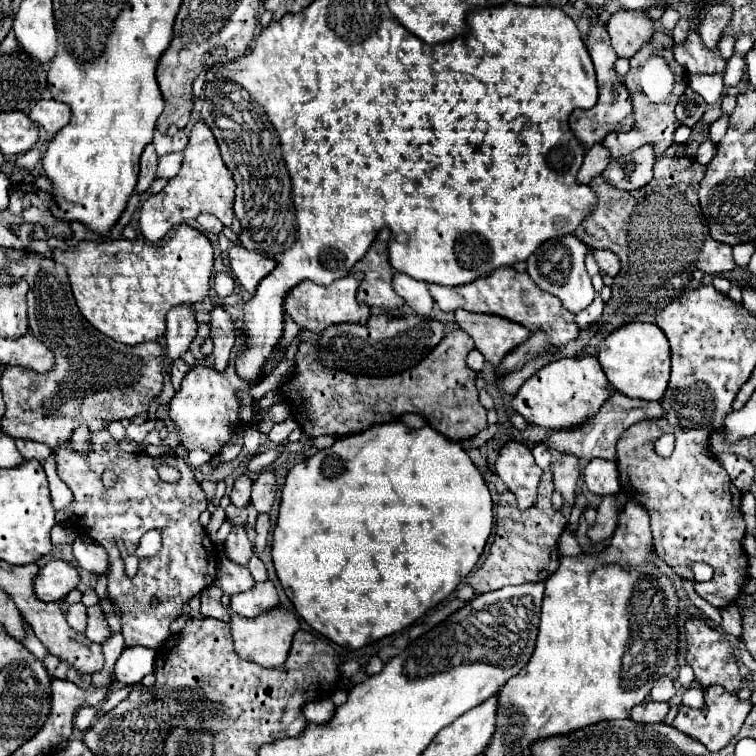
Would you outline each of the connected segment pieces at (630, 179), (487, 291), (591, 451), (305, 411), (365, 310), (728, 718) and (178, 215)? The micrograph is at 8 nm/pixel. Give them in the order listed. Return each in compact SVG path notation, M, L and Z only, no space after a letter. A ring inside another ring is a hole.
M645 144L635 152L621 156L619 160L611 160L603 176L609 184L621 190L637 190L651 182L653 164L655 164L653 144Z
M509 266L497 268L485 278L477 278L463 286L439 286L439 284L427 284L431 296L439 304L443 312L455 312L457 308L465 308L479 314L497 314L507 320L519 322L531 332L545 330L555 344L567 344L569 340L575 340L579 336L579 326L575 324L575 314L567 312L563 304L559 304L557 296L551 296L549 292L543 292L525 272L517 272Z
M611 390L609 400L599 408L597 414L593 414L583 426L577 428L565 428L565 430L549 430L549 448L557 450L561 454L573 454L575 458L585 458L585 462L589 462L591 458L607 458L607 460L615 460L617 458L617 450L615 444L619 440L619 436L633 424L647 420L647 418L659 418L663 414L663 408L659 402L647 402L647 400L639 400L639 398L629 398L617 390Z
M457 328L449 332L415 368L387 378L371 378L323 368L317 362L315 338L309 338L299 346L295 356L295 376L291 384L283 384L283 394L291 400L293 418L311 438L323 434L353 434L375 424L395 422L401 414L415 412L449 440L461 442L487 428L487 410L477 400L477 374L471 372L465 362L471 348L471 336Z
M353 274L339 278L329 286L319 286L315 282L301 282L291 292L287 292L287 296L285 296L285 312L301 328L307 328L307 330L311 330L315 334L323 332L331 324L341 324L341 322L365 324L367 318L369 318L369 306L357 304L357 300L355 300L357 288L359 288L359 280Z
M709 686L709 688L705 688L705 708L691 710L687 706L681 706L673 720L673 726L677 730L681 730L683 734L705 744L709 750L721 750L723 746L727 746L731 742L731 738L737 736L749 710L751 710L749 702L741 702L735 694L727 692L723 686Z
M195 122L195 126L191 128L189 144L185 146L183 152L181 170L165 184L161 192L147 196L143 200L139 208L139 230L149 242L157 242L173 226L197 218L201 212L215 214L225 226L231 226L233 222L237 222L233 214L233 198L235 198L235 182L229 168L221 160L219 146L215 144L211 128L203 122Z

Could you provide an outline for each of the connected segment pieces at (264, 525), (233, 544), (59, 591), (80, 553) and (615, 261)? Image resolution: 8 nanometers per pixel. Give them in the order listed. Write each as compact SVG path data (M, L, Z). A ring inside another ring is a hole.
M259 514L257 516L257 526L255 526L255 532L257 532L257 546L255 546L255 552L261 554L265 544L267 544L267 534L271 530L271 518L269 514Z
M245 526L233 528L233 532L225 540L225 548L227 548L229 560L233 560L235 564L241 564L241 566L247 566L249 558L253 556L253 550L251 550L251 544L247 540Z
M51 560L43 568L39 568L37 578L33 580L33 588L39 600L57 602L65 598L79 582L77 568L63 560Z
M79 534L75 538L73 544L73 556L79 562L79 566L87 572L95 572L95 574L105 574L107 572L107 552L105 548L101 548L99 544L95 544L91 538L87 538L85 534Z
M593 250L593 256L595 256L595 262L603 274L617 276L621 266L619 266L619 258L611 250Z

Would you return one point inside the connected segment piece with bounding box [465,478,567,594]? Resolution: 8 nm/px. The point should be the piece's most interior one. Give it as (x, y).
(524, 549)

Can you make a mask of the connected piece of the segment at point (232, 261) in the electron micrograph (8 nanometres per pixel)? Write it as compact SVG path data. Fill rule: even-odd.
M233 244L229 248L229 266L233 276L237 278L237 282L249 292L253 294L257 284L261 282L263 276L267 276L273 268L275 268L275 260L273 258L265 258L257 252L249 252L247 248Z

